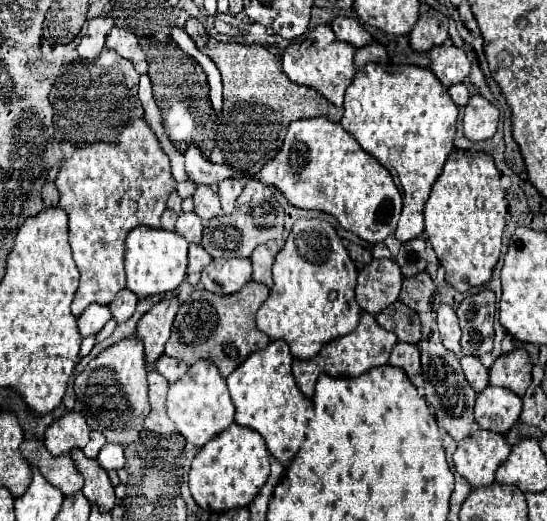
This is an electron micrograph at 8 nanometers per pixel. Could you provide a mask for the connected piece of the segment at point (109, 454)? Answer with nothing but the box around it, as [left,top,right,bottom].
[98,443,124,471]

